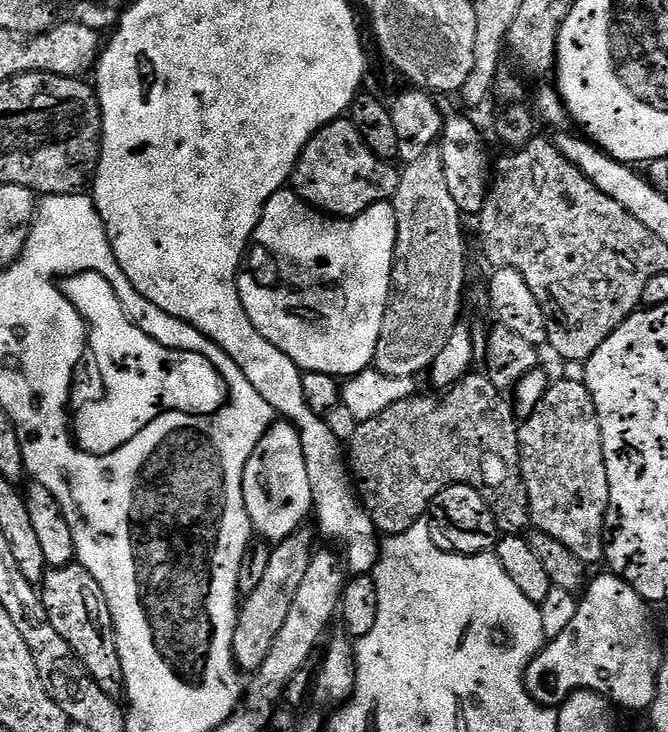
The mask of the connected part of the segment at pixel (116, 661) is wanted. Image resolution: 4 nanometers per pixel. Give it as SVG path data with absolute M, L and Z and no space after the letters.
M79 562L67 564L65 568L49 568L39 585L40 597L50 614L54 630L70 642L70 650L78 654L82 666L90 670L94 682L106 690L106 694L117 698L125 695L122 658L118 654L116 627L110 614L108 599L104 588L98 586L98 576L83 568Z

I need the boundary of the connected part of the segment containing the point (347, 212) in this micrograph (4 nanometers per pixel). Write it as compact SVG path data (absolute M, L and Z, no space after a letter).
M341 118L338 120L330 121L326 127L324 127L322 130L318 130L316 133L314 133L314 135L312 135L310 142L308 143L308 145L306 145L306 147L304 147L302 154L298 158L296 169L292 171L290 184L295 192L297 192L298 195L307 202L307 204L312 205L313 208L318 208L321 212L330 216L335 216L337 218L351 218L357 216L358 214L362 214L366 210L370 210L370 206L391 201L392 197L396 195L396 191L398 190L398 186L400 185L401 169L399 167L395 168L396 166L397 165L395 163L383 160L378 155L378 153L374 151L374 149L371 148L368 143L366 143L366 141L362 138L362 134L358 130L358 126L352 119Z

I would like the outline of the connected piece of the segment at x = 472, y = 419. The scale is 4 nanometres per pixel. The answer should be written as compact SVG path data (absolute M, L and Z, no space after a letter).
M469 374L463 376L454 387L441 391L439 394L432 394L436 396L423 396L423 394L407 396L402 402L394 402L381 416L360 421L354 438L347 445L346 456L350 461L350 471L360 497L360 502L370 514L376 531L385 537L397 536L406 530L410 530L415 524L421 523L425 519L426 513L431 509L432 503L438 498L438 494L442 494L442 490L446 490L455 484L469 484L472 488L481 489L486 502L494 510L496 521L501 526L506 526L509 533L527 533L528 524L530 528L530 525L533 523L530 498L524 485L524 475L520 469L520 424L518 423L516 413L513 411L513 401L505 393L500 392L498 386L494 386L494 382L490 382L487 374L476 375Z

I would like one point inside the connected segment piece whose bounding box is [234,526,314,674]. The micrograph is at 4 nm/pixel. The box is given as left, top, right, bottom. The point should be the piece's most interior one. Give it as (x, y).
(264, 611)

